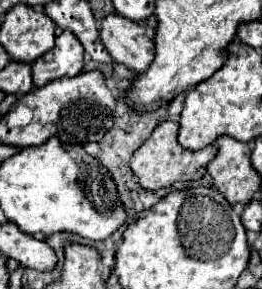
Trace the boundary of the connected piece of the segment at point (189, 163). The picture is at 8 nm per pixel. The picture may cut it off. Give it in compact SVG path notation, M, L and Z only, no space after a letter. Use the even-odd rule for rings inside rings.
M163 121L155 127L153 135L133 153L129 165L133 169L133 173L139 179L139 185L147 191L155 191L155 189L163 189L163 187L171 187L175 181L191 181L191 179L201 179L205 175L205 167L207 163L215 157L217 149L215 145L207 145L205 149L199 151L189 151L183 149L177 143L177 131L179 125L175 121Z

